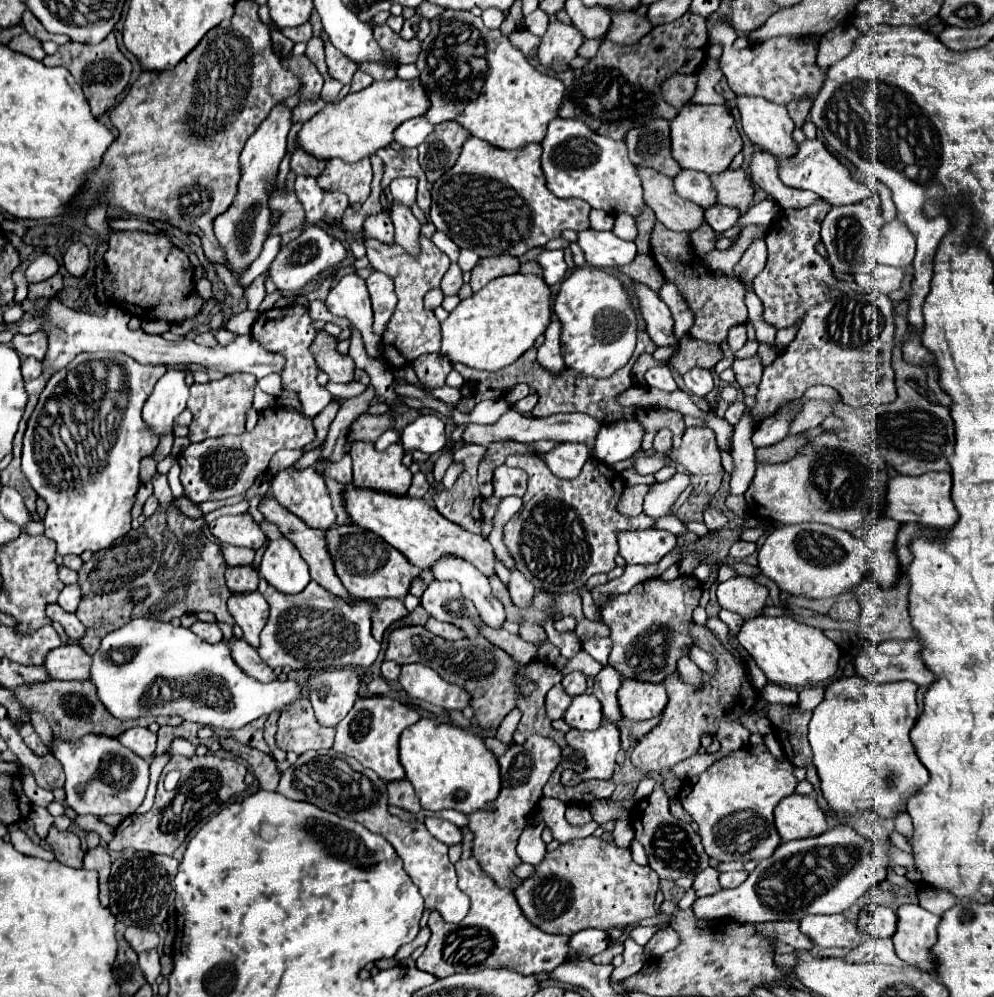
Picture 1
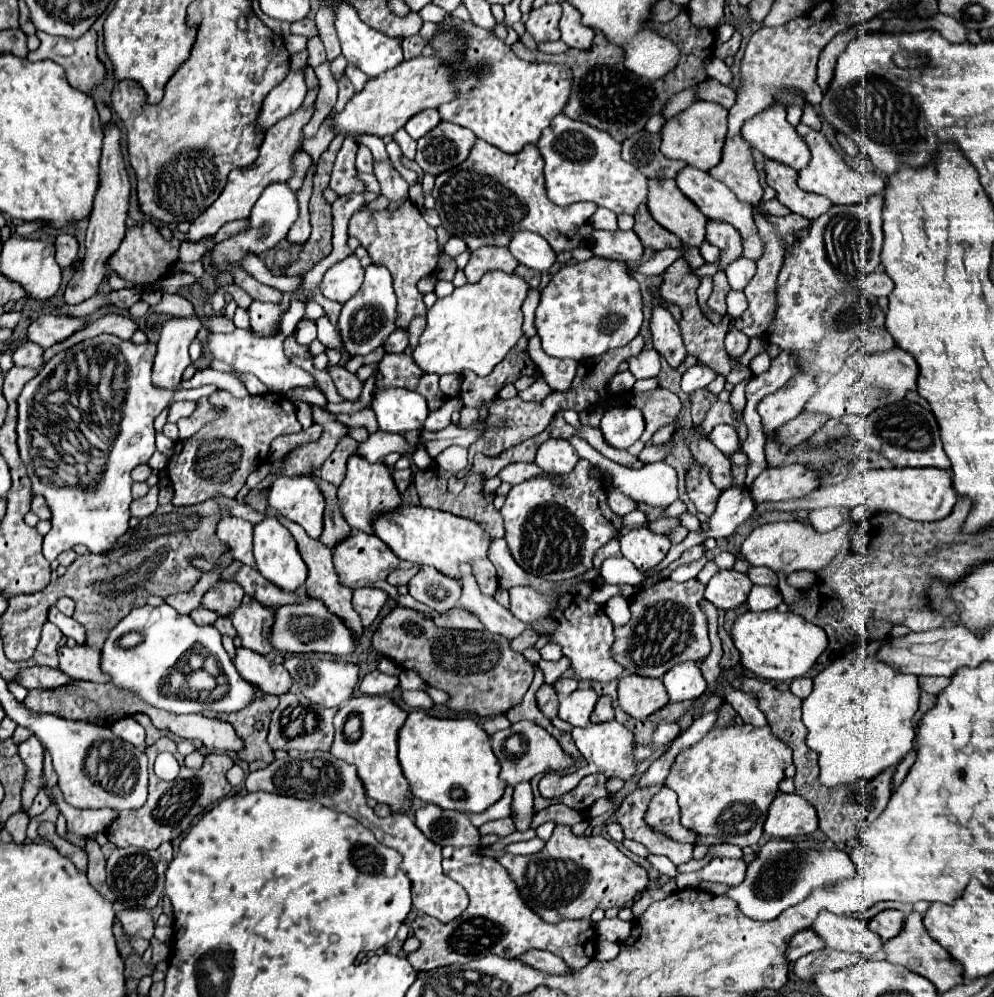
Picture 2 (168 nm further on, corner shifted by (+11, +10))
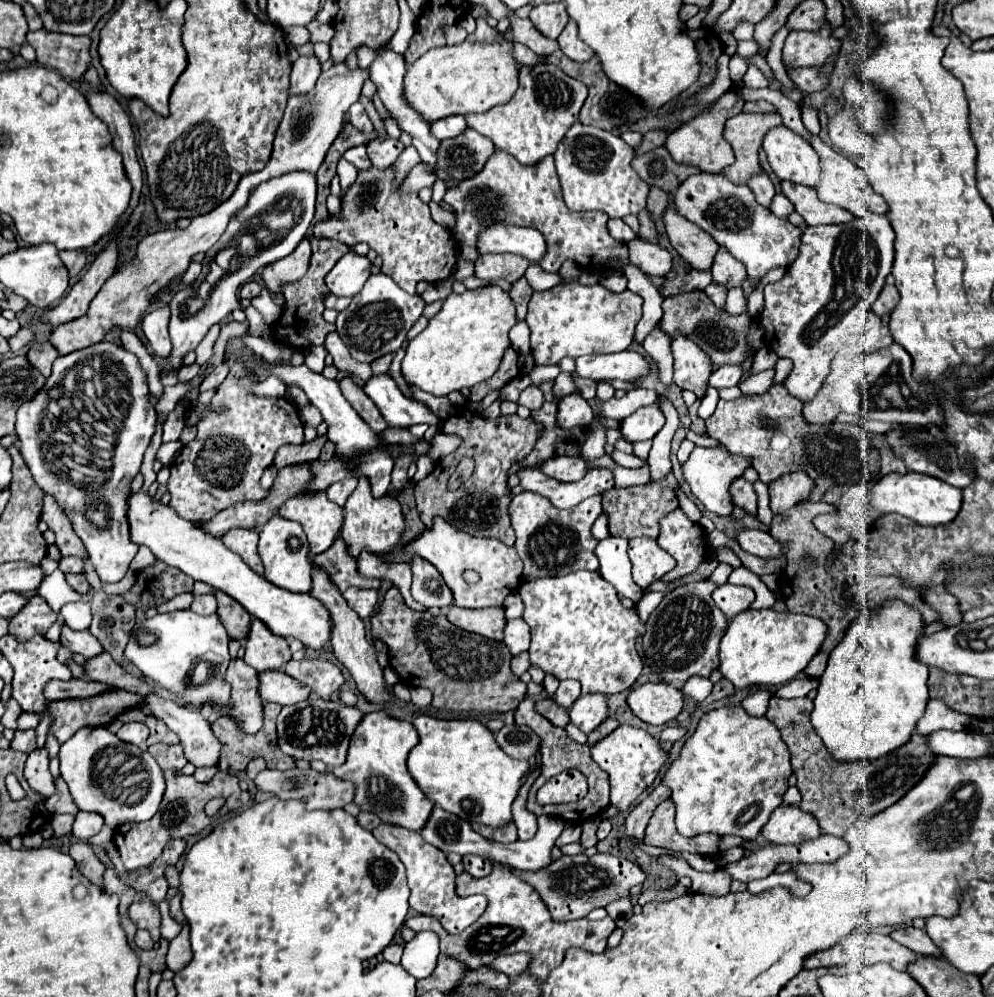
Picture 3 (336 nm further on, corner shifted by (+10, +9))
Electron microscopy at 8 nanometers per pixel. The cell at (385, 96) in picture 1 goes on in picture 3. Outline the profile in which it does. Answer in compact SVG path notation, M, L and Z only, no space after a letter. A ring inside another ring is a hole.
M499 35L491 43L465 41L459 45L433 47L407 67L405 99L427 121L449 115L483 113L509 103L519 87L519 69L521 65L513 57L513 39L505 39L505 35Z

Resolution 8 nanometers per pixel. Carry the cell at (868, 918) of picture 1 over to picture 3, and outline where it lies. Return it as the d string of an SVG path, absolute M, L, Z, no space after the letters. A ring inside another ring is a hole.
M915 927L899 929L899 931L893 931L891 937L897 943L909 947L917 955L923 955L923 957L943 957L941 949L935 943L931 943L929 935L925 931L921 931L921 929L915 929Z

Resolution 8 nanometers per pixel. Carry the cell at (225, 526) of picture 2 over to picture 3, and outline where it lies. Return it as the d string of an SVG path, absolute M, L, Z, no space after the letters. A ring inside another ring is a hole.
M231 529L223 535L223 543L243 557L243 561L257 573L263 575L263 563L257 553L257 531L253 529Z

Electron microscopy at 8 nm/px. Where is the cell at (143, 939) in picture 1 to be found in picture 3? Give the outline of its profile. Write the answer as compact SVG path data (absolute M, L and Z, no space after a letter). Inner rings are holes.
M135 901L129 907L129 915L131 915L133 923L139 929L147 929L151 933L153 941L159 941L161 939L161 933L159 933L161 913L159 913L159 909L157 909L157 905L153 901Z

